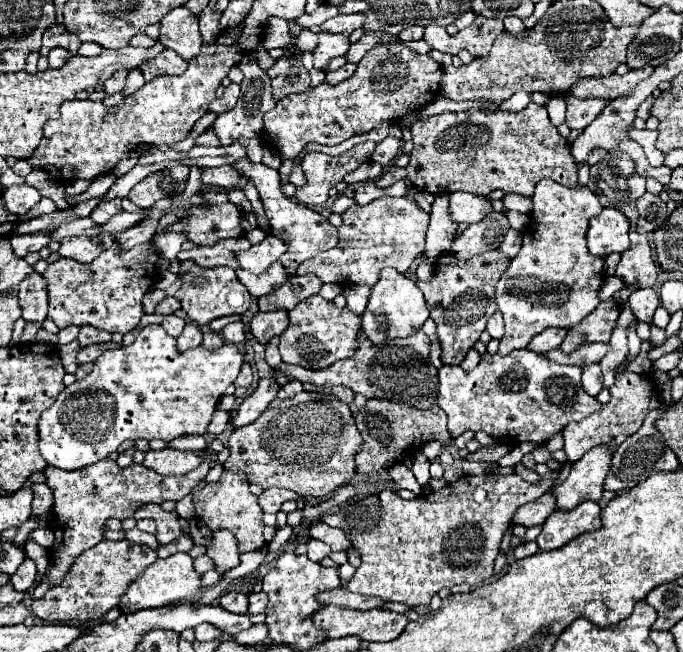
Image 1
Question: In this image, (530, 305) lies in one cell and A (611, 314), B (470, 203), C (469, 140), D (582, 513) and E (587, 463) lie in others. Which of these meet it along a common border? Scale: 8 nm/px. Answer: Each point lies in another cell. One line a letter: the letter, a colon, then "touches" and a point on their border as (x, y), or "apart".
A: touches (585, 317)
B: apart
C: touches (553, 181)
D: apart
E: apart

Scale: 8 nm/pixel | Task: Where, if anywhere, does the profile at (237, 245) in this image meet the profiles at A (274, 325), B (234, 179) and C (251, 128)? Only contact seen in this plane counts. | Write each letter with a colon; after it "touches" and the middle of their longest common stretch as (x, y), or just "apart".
A: apart
B: apart
C: apart

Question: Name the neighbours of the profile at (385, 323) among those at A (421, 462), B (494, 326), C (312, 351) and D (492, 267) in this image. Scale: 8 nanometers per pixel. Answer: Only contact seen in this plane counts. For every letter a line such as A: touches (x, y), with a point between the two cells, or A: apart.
A: apart
B: apart
C: touches (361, 323)
D: touches (423, 297)

